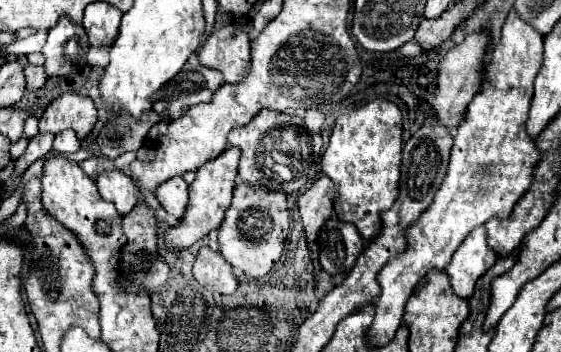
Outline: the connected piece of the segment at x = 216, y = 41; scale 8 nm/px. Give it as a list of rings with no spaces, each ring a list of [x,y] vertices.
[[[223,26],[213,32],[199,48],[199,62],[223,72],[225,82],[239,82],[249,66],[251,40],[247,32],[235,26]]]

